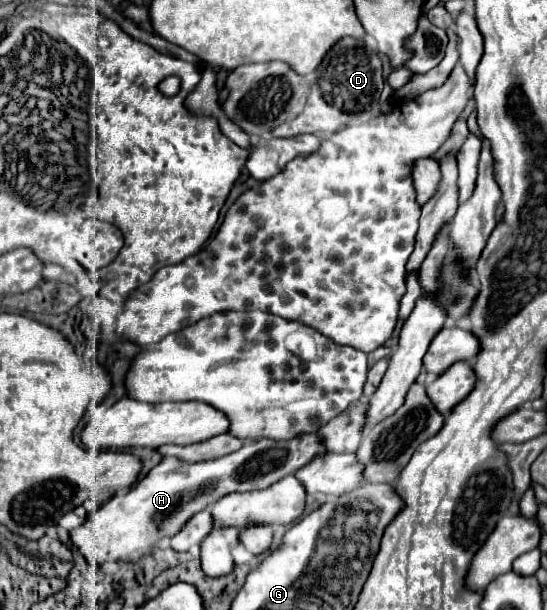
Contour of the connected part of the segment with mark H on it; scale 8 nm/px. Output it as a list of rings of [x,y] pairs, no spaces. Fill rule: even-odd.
[[[303,434],[291,440],[255,440],[243,444],[237,452],[223,458],[185,464],[177,458],[163,458],[137,486],[125,494],[113,496],[107,504],[87,520],[69,532],[73,546],[83,554],[83,558],[93,566],[103,566],[107,560],[113,562],[133,562],[151,554],[161,538],[173,538],[193,514],[205,510],[211,502],[233,494],[263,490],[277,480],[295,474],[317,454],[323,454],[325,446],[317,434]]]

